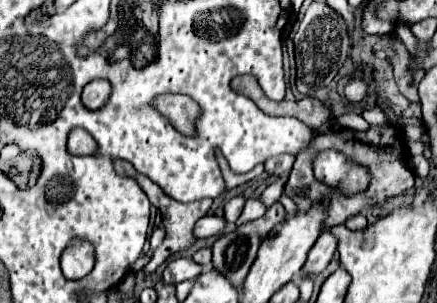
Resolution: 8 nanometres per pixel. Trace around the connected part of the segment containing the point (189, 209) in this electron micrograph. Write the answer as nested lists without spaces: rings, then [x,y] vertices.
[[[115,160],[115,170],[119,172],[119,174],[123,174],[123,176],[135,176],[137,178],[137,182],[141,184],[141,188],[145,190],[145,194],[149,196],[149,200],[151,200],[151,204],[153,206],[157,206],[159,210],[161,210],[161,216],[163,216],[163,224],[165,224],[165,230],[167,230],[167,236],[165,236],[165,242],[155,250],[155,254],[153,254],[149,263],[143,268],[143,271],[146,274],[150,274],[155,272],[155,270],[166,261],[166,259],[171,256],[171,254],[175,254],[175,252],[179,252],[179,250],[185,250],[185,248],[189,248],[191,244],[195,244],[195,238],[193,238],[193,224],[197,222],[195,220],[195,216],[197,216],[197,208],[195,208],[195,204],[193,202],[187,202],[187,204],[183,204],[183,202],[177,202],[177,200],[173,200],[173,198],[169,198],[155,182],[151,182],[149,178],[145,178],[145,176],[141,176],[141,174],[137,174],[135,172],[135,168],[131,162],[127,162],[127,160]]]

